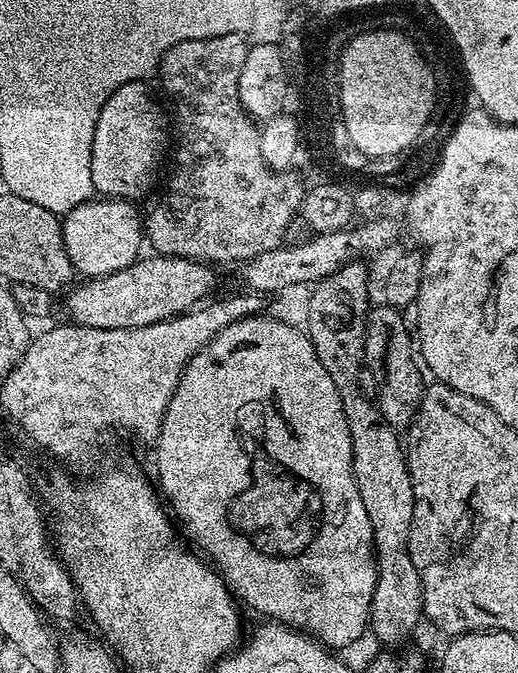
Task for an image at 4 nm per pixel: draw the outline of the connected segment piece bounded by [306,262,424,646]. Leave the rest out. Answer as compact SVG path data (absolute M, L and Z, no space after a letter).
M353 262L344 268L339 268L324 280L319 281L311 289L306 305L308 325L306 331L312 340L314 350L318 354L318 362L322 362L326 374L334 381L334 386L342 398L342 410L346 414L346 426L350 430L350 446L352 447L352 473L358 486L358 494L362 494L362 506L366 506L366 514L372 527L372 547L376 558L376 589L372 599L372 614L370 617L371 635L376 635L384 646L400 646L404 639L416 628L416 623L422 620L424 611L424 595L422 582L414 562L408 556L410 542L410 522L414 518L414 486L408 473L406 448L398 437L397 429L385 424L384 415L380 412L379 403L372 404L367 395L360 391L360 374L365 371L364 337L366 321L370 311L368 298L368 264Z

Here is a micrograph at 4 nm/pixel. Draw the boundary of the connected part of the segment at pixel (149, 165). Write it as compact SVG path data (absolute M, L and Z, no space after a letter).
M138 80L118 86L118 90L106 98L106 106L102 106L98 114L90 154L90 178L93 189L101 197L140 202L155 184L157 187L164 143L167 140L169 143L170 136L164 133L164 116L155 98L148 93L148 86Z

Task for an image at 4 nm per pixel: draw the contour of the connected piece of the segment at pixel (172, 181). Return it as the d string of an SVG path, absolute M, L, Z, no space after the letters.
M222 34L214 38L206 38L205 40L187 40L186 42L178 42L170 51L165 54L160 62L158 69L158 77L160 76L160 84L164 87L164 92L168 95L168 100L172 103L172 108L176 111L176 136L174 132L174 144L176 140L176 157L172 160L172 169L167 172L162 180L162 188L164 184L164 193L157 198L152 204L149 212L145 211L142 216L142 232L148 240L153 244L155 251L162 256L177 256L178 258L186 258L187 260L198 260L207 262L209 265L228 264L231 260L240 260L239 262L247 262L252 260L258 254L266 254L270 250L281 247L284 244L284 235L286 228L291 220L298 215L300 205L304 202L305 185L300 185L300 180L295 176L292 170L273 170L263 160L263 150L261 148L261 133L258 131L257 125L253 123L244 107L240 104L238 98L238 78L242 74L242 62L244 55L247 54L250 44L241 34Z

